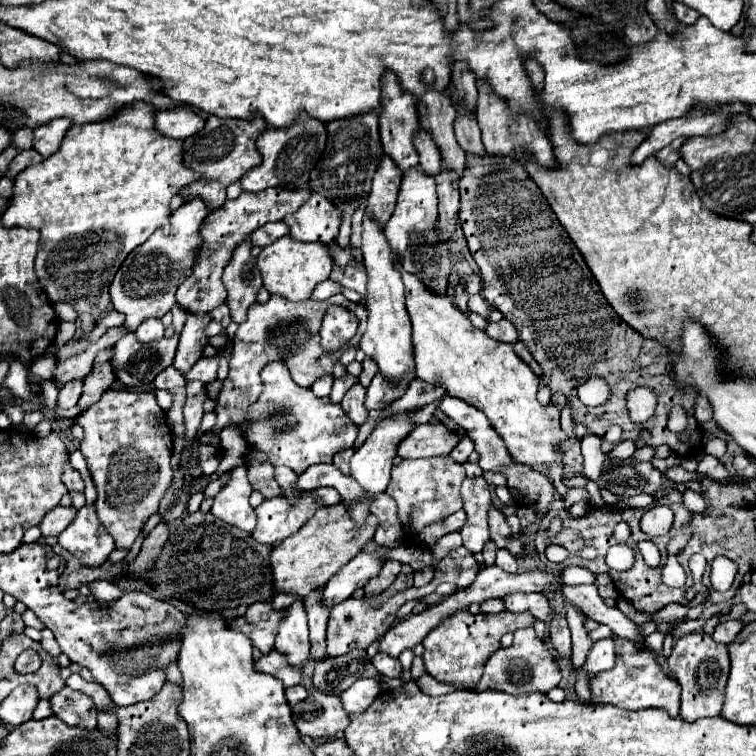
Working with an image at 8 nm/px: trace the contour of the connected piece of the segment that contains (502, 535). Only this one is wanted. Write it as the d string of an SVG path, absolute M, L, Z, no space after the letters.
M492 506L488 512L488 520L490 520L490 540L498 548L504 548L510 554L514 554L516 558L524 556L524 542L522 542L522 538L514 538L510 526L506 524L504 514Z

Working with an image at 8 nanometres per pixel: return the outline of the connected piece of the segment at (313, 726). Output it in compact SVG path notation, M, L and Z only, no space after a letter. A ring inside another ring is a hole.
M314 692L304 702L298 702L292 708L292 714L296 718L296 728L300 734L310 738L322 738L322 736L334 736L336 732L344 730L350 724L348 712L342 708L342 700L334 694ZM300 716L314 716L312 720L300 718Z

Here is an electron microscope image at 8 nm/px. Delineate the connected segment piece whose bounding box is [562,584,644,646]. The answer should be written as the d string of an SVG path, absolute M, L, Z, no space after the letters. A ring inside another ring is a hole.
M594 584L590 586L562 586L562 598L566 604L578 608L586 618L596 620L598 624L606 624L614 634L632 640L634 644L644 646L644 638L640 634L640 626L626 618L618 608L610 608L598 594Z

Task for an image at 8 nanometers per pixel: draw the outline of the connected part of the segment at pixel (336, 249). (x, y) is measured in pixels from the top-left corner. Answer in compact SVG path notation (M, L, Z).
M334 242L330 244L330 254L332 254L332 258L334 258L334 262L336 264L350 264L352 262L352 248L340 248L340 246L336 246Z

